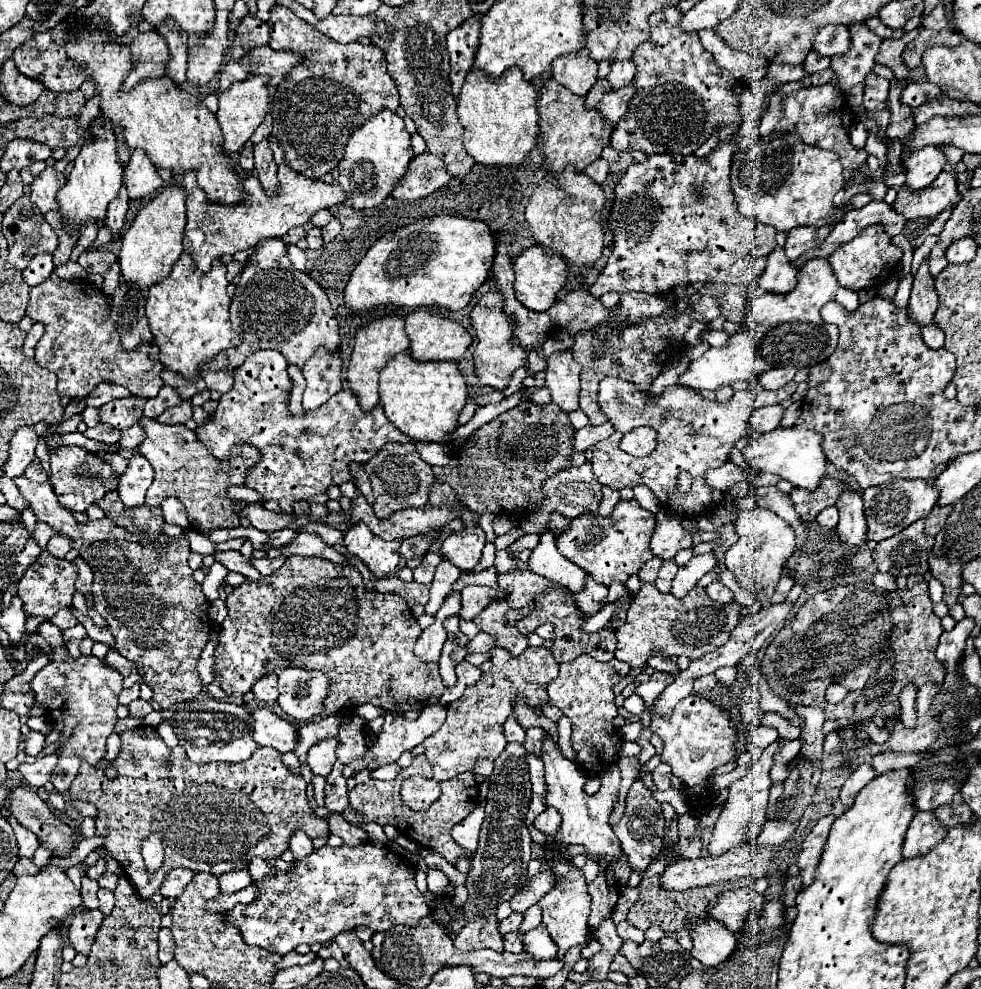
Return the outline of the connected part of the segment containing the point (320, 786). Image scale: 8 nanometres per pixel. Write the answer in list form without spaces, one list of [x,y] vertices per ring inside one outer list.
[[[314,775],[312,779],[313,790],[314,790],[314,798],[318,804],[318,806],[324,806],[324,788],[326,786],[326,779],[321,776]]]

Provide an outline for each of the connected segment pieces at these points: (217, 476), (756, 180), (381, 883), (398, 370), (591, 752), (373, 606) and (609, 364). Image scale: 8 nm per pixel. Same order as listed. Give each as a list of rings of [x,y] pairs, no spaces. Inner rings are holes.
[[[140,420],[140,424],[146,430],[146,438],[140,444],[142,456],[148,458],[148,462],[154,468],[154,482],[152,488],[146,494],[148,506],[160,506],[164,498],[178,496],[178,500],[186,506],[188,522],[198,532],[208,532],[214,528],[230,528],[240,526],[238,514],[234,514],[234,504],[240,508],[246,506],[246,502],[236,502],[226,496],[228,486],[244,486],[246,472],[252,468],[260,458],[262,452],[252,444],[240,444],[230,450],[230,458],[216,460],[206,446],[198,440],[198,436],[188,430],[182,424],[168,426],[160,424],[156,420]]]
[[[770,132],[750,148],[732,158],[732,190],[738,200],[738,212],[780,230],[824,224],[832,212],[834,194],[844,186],[842,164],[836,152],[808,146],[800,136],[788,132]]]
[[[364,842],[354,848],[346,844],[342,844],[340,848],[332,848],[326,844],[322,848],[314,848],[310,856],[294,860],[290,872],[274,870],[260,882],[254,880],[252,884],[258,888],[256,900],[252,904],[236,904],[230,912],[224,914],[224,920],[240,930],[246,944],[266,948],[268,952],[276,952],[280,956],[292,952],[298,944],[324,944],[328,940],[334,940],[340,932],[352,930],[360,924],[372,928],[372,932],[382,932],[396,924],[412,926],[418,924],[420,918],[430,914],[424,894],[416,888],[414,870],[416,868],[408,858],[388,846],[378,848],[372,842]]]
[[[410,350],[396,354],[380,372],[380,404],[388,420],[404,434],[420,442],[442,442],[456,426],[458,414],[468,400],[468,390],[456,362],[418,362],[410,356]]]
[[[578,656],[572,662],[560,664],[560,676],[547,687],[548,700],[562,710],[572,720],[572,748],[576,752],[576,760],[588,776],[598,776],[608,770],[622,748],[622,736],[614,726],[614,718],[618,716],[614,704],[612,686],[628,676],[632,670],[630,664],[612,658],[610,662],[598,662],[592,656]]]
[[[290,556],[286,558],[284,566],[272,574],[272,576],[266,576],[266,578],[260,578],[260,580],[244,580],[238,588],[232,590],[232,594],[226,598],[226,608],[228,608],[228,616],[224,618],[222,622],[222,632],[220,632],[220,640],[218,640],[218,646],[214,650],[214,674],[220,678],[220,688],[228,694],[228,696],[242,696],[246,692],[252,690],[254,682],[264,678],[266,674],[278,674],[282,668],[288,668],[290,664],[294,666],[304,666],[304,668],[314,668],[314,670],[320,670],[320,672],[326,672],[326,676],[330,676],[332,680],[332,688],[330,688],[330,696],[326,698],[326,710],[336,714],[338,710],[342,710],[344,706],[346,708],[356,708],[360,704],[374,704],[374,706],[380,706],[384,708],[386,712],[392,712],[392,714],[404,714],[408,710],[412,712],[422,712],[426,706],[430,704],[438,704],[440,696],[444,694],[446,686],[440,678],[440,672],[438,672],[438,664],[434,662],[424,662],[420,660],[416,654],[414,654],[414,642],[420,634],[420,626],[416,622],[416,618],[412,616],[410,608],[406,606],[406,602],[398,596],[398,594],[380,594],[380,592],[372,592],[364,586],[362,582],[362,576],[360,572],[354,568],[354,566],[348,566],[348,564],[332,564],[324,558],[304,558],[304,556]]]
[[[702,296],[702,300],[688,306],[686,312],[678,312],[676,306],[672,306],[658,318],[642,318],[634,324],[626,324],[626,328],[624,326],[614,328],[614,326],[610,326],[610,320],[606,320],[598,328],[578,332],[574,336],[576,342],[572,346],[572,354],[574,354],[574,360],[582,366],[582,372],[580,372],[580,382],[582,382],[580,410],[590,418],[590,424],[598,426],[598,424],[604,424],[608,420],[606,414],[600,412],[600,406],[596,404],[598,382],[604,376],[616,376],[616,378],[622,378],[626,382],[632,382],[642,391],[649,391],[650,384],[662,372],[664,364],[670,358],[684,354],[684,350],[686,350],[684,334],[688,332],[688,328],[694,322],[708,324],[716,316],[720,316],[720,310],[718,310],[714,298]]]

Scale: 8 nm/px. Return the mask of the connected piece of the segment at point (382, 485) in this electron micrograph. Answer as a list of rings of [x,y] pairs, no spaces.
[[[386,444],[378,456],[374,456],[370,462],[364,464],[370,482],[374,486],[374,514],[382,520],[390,518],[394,512],[406,510],[406,508],[420,508],[428,502],[428,492],[434,482],[432,468],[420,458],[416,452],[416,444]]]

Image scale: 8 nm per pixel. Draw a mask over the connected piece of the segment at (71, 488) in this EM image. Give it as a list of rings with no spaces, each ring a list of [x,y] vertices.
[[[60,446],[50,452],[50,486],[54,494],[58,496],[60,506],[72,512],[86,512],[92,504],[104,498],[104,494],[118,488],[120,474],[114,472],[114,468],[96,456],[94,452],[88,452],[80,446]]]

